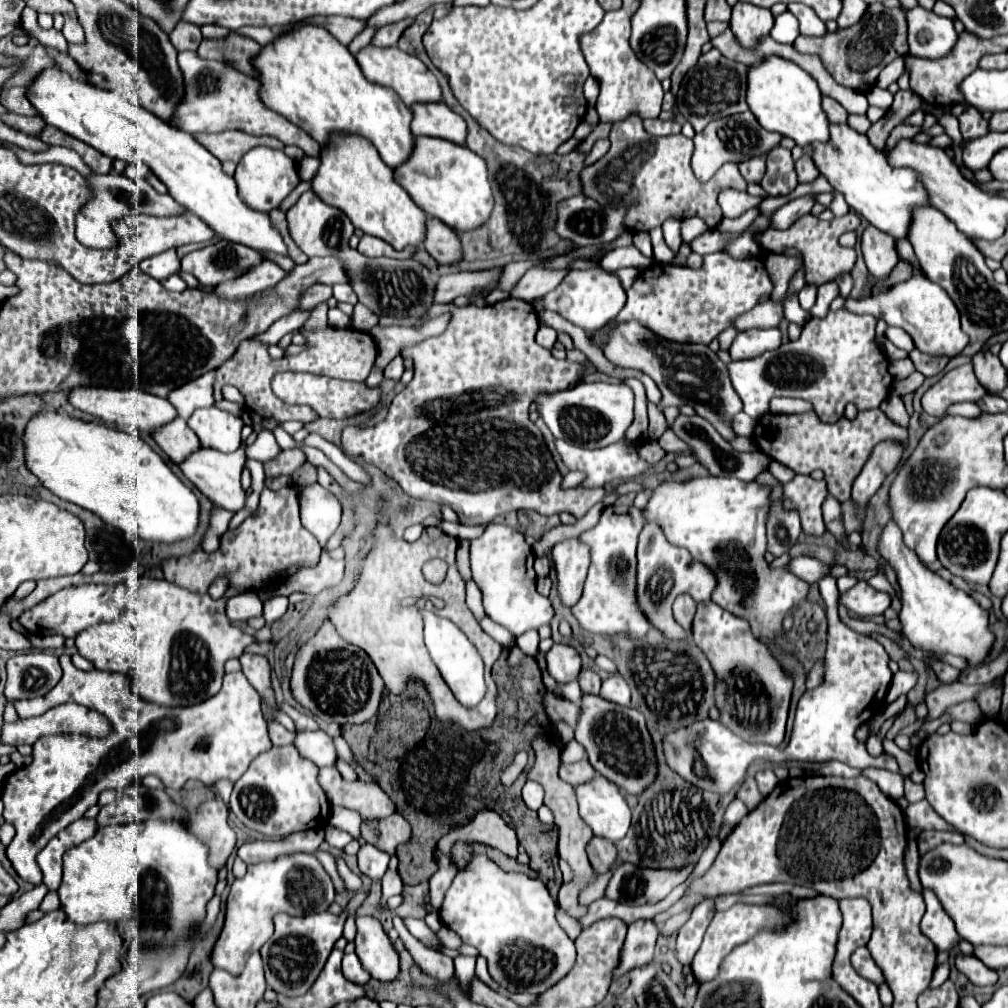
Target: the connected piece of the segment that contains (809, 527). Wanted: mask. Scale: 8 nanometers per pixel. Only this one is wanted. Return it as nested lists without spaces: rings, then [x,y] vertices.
[[[796,475],[790,483],[784,483],[782,489],[783,505],[799,511],[802,531],[812,536],[826,533],[822,521],[822,503],[828,497],[826,481],[814,481],[810,475]]]

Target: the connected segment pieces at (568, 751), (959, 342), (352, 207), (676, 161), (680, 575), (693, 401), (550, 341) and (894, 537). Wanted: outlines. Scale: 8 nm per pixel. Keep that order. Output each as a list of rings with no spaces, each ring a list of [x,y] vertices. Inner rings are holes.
[[[572,739],[572,741],[568,741],[568,743],[564,745],[564,749],[562,749],[560,757],[562,757],[562,761],[574,763],[574,761],[578,761],[578,759],[584,759],[584,757],[586,757],[586,751],[582,749],[582,745],[580,745],[580,743],[576,743],[576,741]]]
[[[914,271],[912,279],[894,285],[888,293],[872,295],[860,301],[848,297],[844,301],[844,309],[857,314],[874,315],[876,319],[884,319],[890,327],[904,329],[912,337],[916,349],[928,355],[956,357],[970,341],[960,329],[960,315],[954,301],[948,297],[948,293],[944,293],[944,289],[940,289],[940,285],[928,281],[918,271]]]
[[[336,137],[328,149],[320,149],[320,167],[316,175],[312,177],[312,191],[316,197],[320,197],[326,205],[336,207],[344,211],[344,215],[352,221],[356,229],[360,229],[366,235],[374,235],[378,239],[384,239],[394,249],[404,249],[406,245],[420,247],[424,233],[426,233],[426,213],[410,199],[410,195],[394,181],[392,169],[380,161],[380,155],[376,153],[374,145],[368,145],[364,137]]]
[[[630,115],[628,119],[614,123],[610,143],[612,147],[602,159],[580,171],[580,181],[584,185],[584,197],[600,201],[600,205],[630,205],[638,199],[640,205],[632,205],[632,209],[628,209],[628,217],[624,219],[624,225],[628,225],[630,233],[652,231],[660,227],[666,219],[686,217],[700,217],[710,229],[716,229],[722,221],[718,205],[720,191],[746,191],[746,181],[740,175],[736,163],[722,165],[722,169],[708,183],[700,183],[690,169],[690,157],[694,151],[692,139],[686,139],[684,135],[652,137],[644,131],[642,119],[638,115]]]
[[[646,523],[640,537],[638,537],[638,603],[642,611],[646,613],[650,625],[660,629],[668,639],[682,639],[686,641],[688,633],[674,621],[672,617],[672,603],[680,593],[688,593],[692,599],[702,601],[712,595],[712,589],[716,589],[716,577],[712,577],[712,571],[706,565],[700,565],[700,561],[694,561],[692,555],[666,541],[660,525]],[[656,573],[656,591],[652,585],[652,577]]]
[[[626,321],[624,325],[616,325],[612,333],[606,333],[606,341],[600,345],[600,349],[610,363],[618,367],[636,367],[642,373],[650,375],[662,391],[660,409],[668,405],[692,405],[696,413],[710,421],[726,441],[736,437],[730,429],[730,421],[736,413],[742,411],[742,401],[732,389],[728,367],[708,345],[668,341],[664,337],[656,337],[656,333],[652,333],[638,321]]]
[[[540,325],[538,333],[536,333],[536,343],[542,345],[544,349],[552,349],[554,343],[556,343],[556,331],[552,327],[546,327],[546,325]]]
[[[888,521],[880,535],[880,553],[898,575],[902,589],[900,623],[902,633],[912,643],[912,647],[936,655],[952,653],[964,657],[968,667],[984,663],[994,645],[994,633],[988,629],[988,611],[984,611],[964,591],[954,589],[948,581],[926,569],[918,555],[904,545],[902,533],[894,521]]]

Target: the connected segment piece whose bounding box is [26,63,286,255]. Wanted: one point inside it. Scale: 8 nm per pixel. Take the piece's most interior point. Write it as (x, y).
(194, 177)

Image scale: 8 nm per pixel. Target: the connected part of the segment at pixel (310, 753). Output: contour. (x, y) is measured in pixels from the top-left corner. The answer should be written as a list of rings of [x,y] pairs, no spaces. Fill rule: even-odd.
[[[296,731],[294,747],[304,759],[314,761],[318,767],[334,765],[336,749],[332,745],[332,737],[324,731]]]

